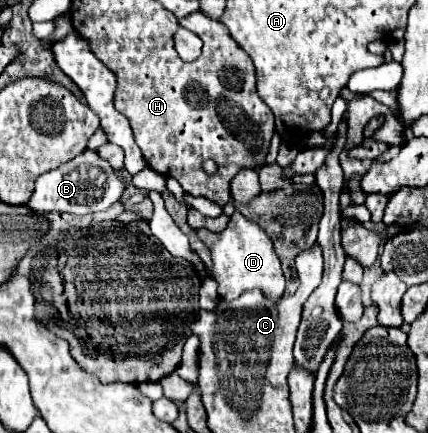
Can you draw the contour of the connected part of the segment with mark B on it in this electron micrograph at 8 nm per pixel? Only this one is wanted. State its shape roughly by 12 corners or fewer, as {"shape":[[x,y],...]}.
{"shape":[[85,150],[39,176],[33,212],[95,214],[125,180]]}

